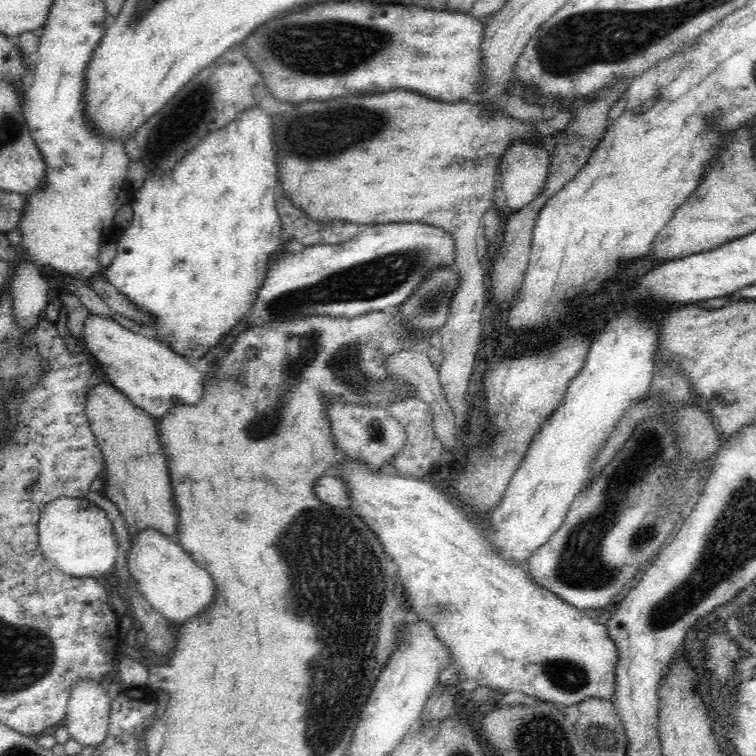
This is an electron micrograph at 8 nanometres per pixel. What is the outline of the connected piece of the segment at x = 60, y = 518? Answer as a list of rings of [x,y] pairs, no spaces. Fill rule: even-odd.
[[[55,498],[41,510],[38,528],[39,545],[56,568],[76,578],[98,577],[114,569],[116,534],[106,512],[84,498]]]

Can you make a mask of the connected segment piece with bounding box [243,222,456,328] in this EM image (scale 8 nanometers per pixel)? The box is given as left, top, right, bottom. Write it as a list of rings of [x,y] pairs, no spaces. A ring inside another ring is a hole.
[[[390,222],[363,226],[359,234],[344,243],[308,246],[297,254],[280,251],[272,256],[268,274],[257,290],[256,300],[243,316],[244,328],[314,314],[354,318],[372,310],[396,309],[396,306],[402,305],[404,300],[411,297],[410,294],[416,290],[418,282],[424,280],[424,276],[430,276],[434,270],[440,268],[453,268],[456,260],[455,247],[452,235],[440,227],[418,222]]]

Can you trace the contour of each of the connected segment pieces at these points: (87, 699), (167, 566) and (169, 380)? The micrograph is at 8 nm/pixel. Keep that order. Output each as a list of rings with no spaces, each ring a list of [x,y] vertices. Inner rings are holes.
[[[80,679],[75,682],[76,686],[72,688],[72,696],[68,698],[68,708],[64,727],[68,729],[68,734],[72,739],[78,741],[83,749],[87,747],[98,748],[107,735],[111,700],[107,691],[102,687],[102,683],[96,683],[90,679]]]
[[[144,528],[136,532],[136,536],[130,540],[130,549],[127,552],[128,572],[144,598],[152,605],[152,608],[163,614],[167,620],[177,624],[192,620],[196,614],[202,614],[202,610],[214,600],[214,582],[208,576],[208,572],[195,563],[195,560],[183,549],[183,545],[176,539],[164,536],[159,530]]]
[[[90,313],[83,328],[83,339],[80,346],[96,359],[99,366],[97,369],[104,375],[107,381],[112,383],[122,394],[132,401],[136,406],[144,410],[150,416],[164,416],[172,406],[180,404],[196,404],[202,398],[204,392],[204,376],[200,374],[192,364],[189,364],[184,355],[174,352],[168,345],[160,342],[146,332],[133,332],[122,327],[116,321],[102,318],[97,314]]]

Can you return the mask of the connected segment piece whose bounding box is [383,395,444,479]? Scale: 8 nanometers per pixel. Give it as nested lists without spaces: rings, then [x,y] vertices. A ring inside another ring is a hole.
[[[410,395],[400,399],[391,400],[383,406],[403,427],[406,433],[404,446],[389,460],[389,464],[394,466],[400,474],[406,477],[424,476],[430,472],[430,468],[438,463],[443,451],[443,444],[435,435],[433,430],[433,415],[426,402],[419,400],[416,396]]]

